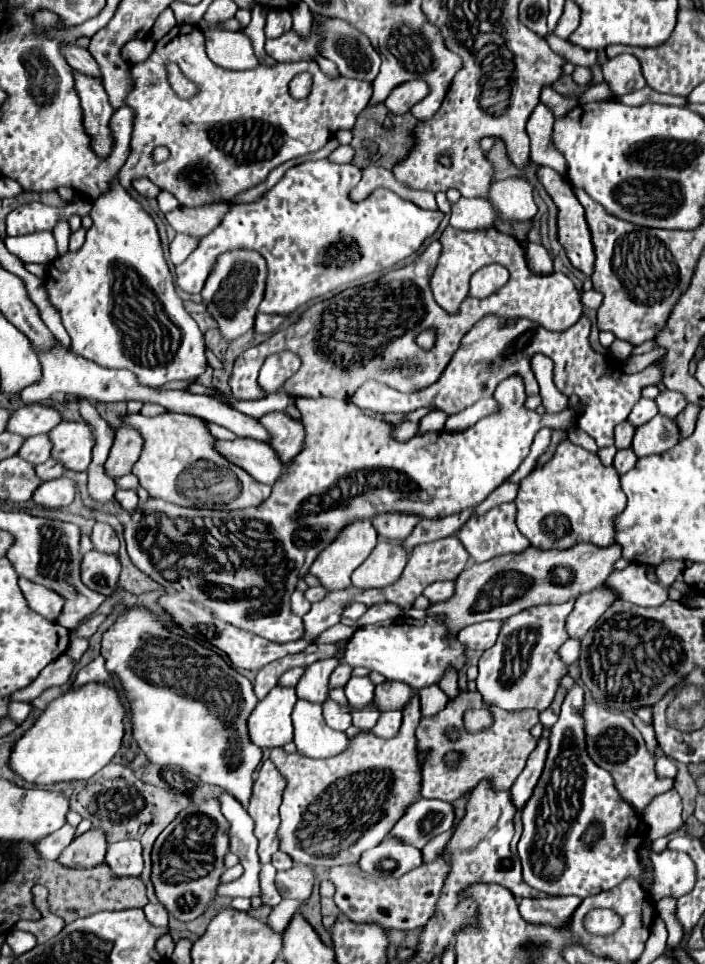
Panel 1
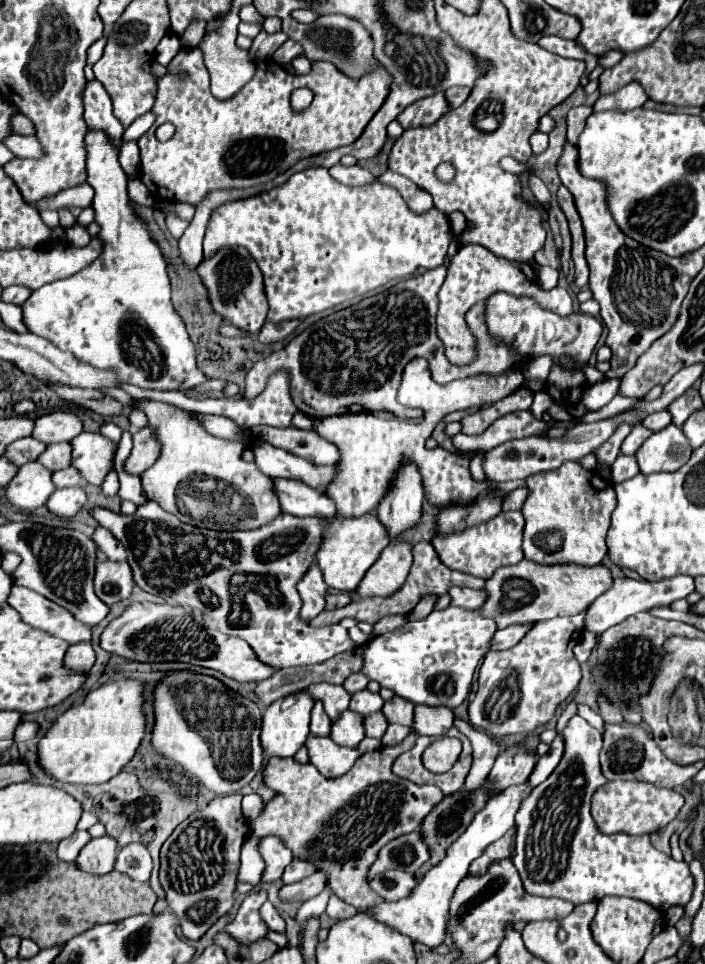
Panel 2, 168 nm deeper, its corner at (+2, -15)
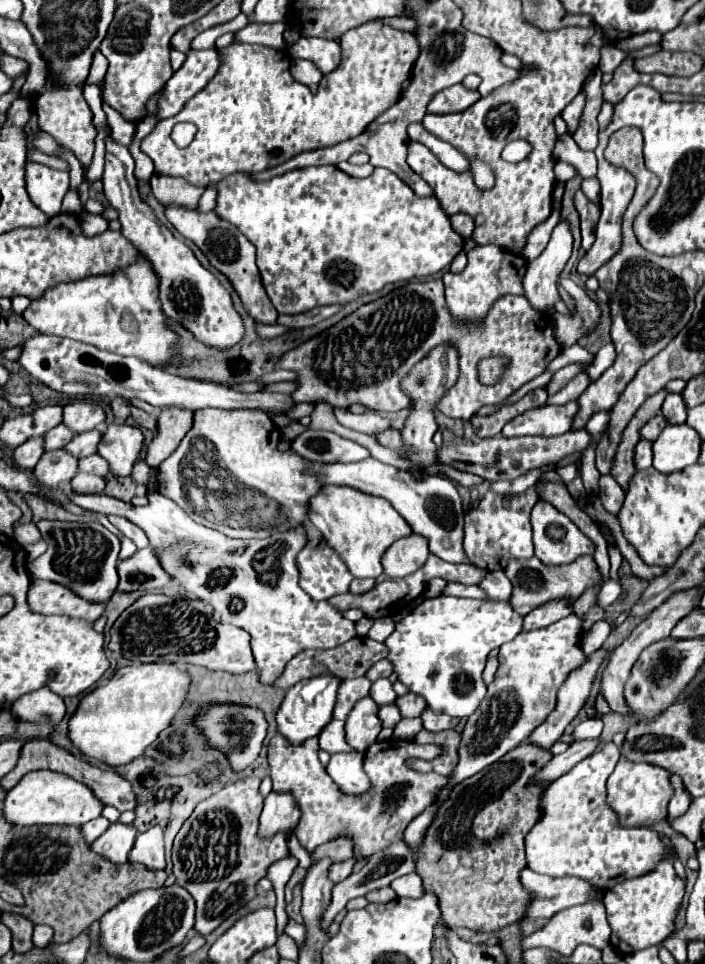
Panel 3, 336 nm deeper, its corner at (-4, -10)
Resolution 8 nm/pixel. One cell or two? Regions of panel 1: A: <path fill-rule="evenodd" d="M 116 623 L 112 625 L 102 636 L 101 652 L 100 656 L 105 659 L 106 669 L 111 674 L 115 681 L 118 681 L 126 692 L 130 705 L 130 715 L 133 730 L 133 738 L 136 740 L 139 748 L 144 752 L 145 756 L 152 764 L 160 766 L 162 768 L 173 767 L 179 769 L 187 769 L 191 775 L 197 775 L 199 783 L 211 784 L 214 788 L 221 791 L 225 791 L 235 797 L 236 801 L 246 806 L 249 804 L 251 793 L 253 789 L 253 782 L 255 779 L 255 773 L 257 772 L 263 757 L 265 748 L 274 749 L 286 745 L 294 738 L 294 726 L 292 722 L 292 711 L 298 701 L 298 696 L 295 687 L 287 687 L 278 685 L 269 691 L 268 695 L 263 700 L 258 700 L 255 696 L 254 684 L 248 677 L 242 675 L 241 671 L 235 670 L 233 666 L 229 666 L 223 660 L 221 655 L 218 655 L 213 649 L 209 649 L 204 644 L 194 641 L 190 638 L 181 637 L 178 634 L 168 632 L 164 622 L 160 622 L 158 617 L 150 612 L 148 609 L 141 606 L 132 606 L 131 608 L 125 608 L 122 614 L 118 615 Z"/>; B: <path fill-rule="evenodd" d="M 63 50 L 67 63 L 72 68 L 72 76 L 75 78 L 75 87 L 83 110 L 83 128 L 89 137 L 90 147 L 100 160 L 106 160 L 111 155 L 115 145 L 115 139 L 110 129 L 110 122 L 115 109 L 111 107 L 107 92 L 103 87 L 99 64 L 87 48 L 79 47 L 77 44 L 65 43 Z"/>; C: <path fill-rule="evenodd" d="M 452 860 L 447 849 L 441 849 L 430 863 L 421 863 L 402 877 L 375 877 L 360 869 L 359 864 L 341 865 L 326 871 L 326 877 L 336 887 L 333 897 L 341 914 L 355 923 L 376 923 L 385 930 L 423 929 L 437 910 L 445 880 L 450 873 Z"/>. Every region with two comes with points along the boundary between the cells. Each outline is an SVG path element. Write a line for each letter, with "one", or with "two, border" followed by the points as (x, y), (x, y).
A: two, border (258, 700), (247, 717), (246, 726), (248, 737), (261, 750)
B: two, border (72, 70), (78, 70), (83, 74), (101, 80)
C: one

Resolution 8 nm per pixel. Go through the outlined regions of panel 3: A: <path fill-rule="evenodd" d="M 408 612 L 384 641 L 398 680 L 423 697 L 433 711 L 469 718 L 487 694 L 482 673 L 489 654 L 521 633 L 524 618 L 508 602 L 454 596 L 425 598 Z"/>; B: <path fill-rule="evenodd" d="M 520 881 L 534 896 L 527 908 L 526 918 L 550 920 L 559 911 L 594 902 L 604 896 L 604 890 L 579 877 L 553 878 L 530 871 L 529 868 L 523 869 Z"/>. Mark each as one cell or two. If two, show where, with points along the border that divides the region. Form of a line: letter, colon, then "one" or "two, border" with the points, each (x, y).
A: one
B: one

